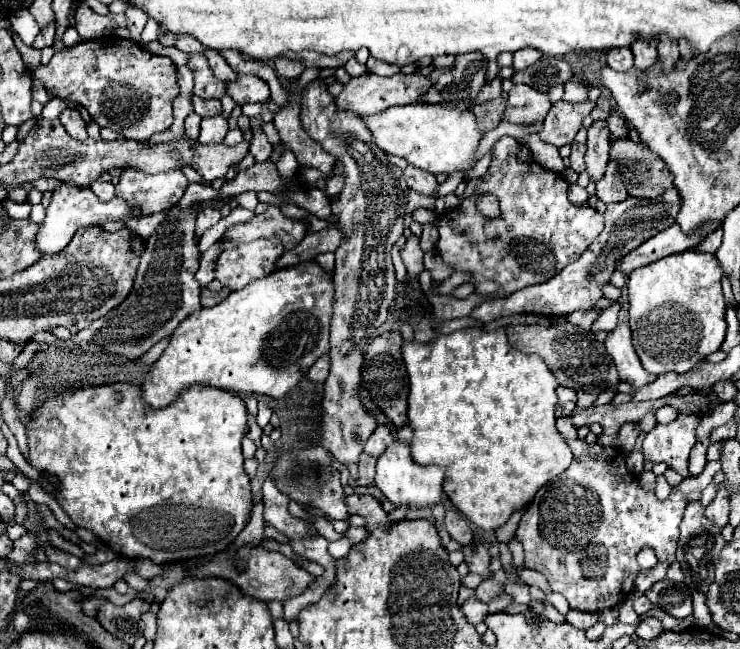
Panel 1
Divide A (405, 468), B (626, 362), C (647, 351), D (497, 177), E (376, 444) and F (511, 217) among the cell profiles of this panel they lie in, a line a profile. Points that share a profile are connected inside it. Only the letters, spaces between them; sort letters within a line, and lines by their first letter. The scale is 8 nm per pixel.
A
B
C
D F
E

